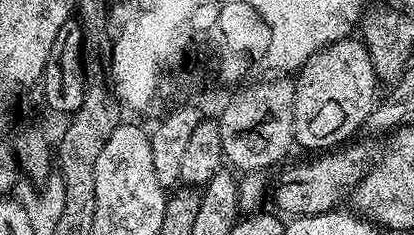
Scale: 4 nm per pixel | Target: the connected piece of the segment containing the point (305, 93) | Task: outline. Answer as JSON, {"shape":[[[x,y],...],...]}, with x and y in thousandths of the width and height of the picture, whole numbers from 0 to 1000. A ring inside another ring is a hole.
{"shape":[[[841,149],[821,174],[787,191],[783,209],[766,213],[739,268],[720,298],[722,328],[710,332],[713,353],[713,600],[732,613],[751,643],[775,643],[804,600],[838,579],[867,532],[886,511],[886,485],[908,443],[906,362],[911,332],[896,264],[896,213],[874,170],[855,174],[855,153]]]}

